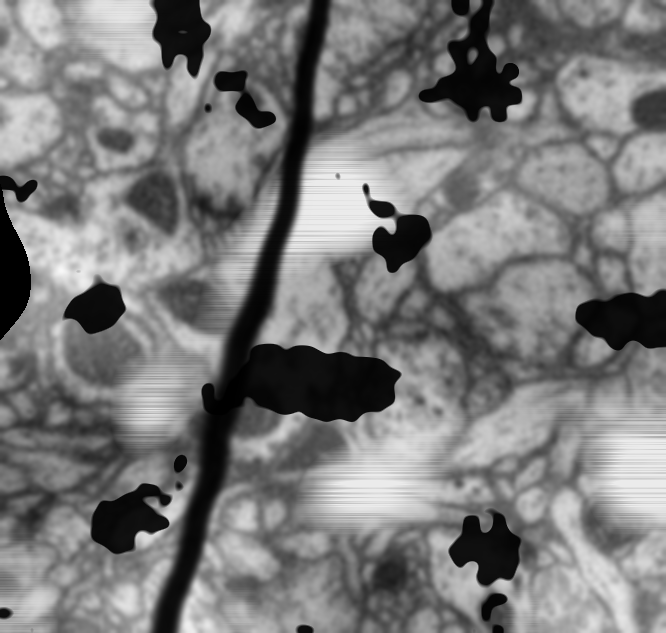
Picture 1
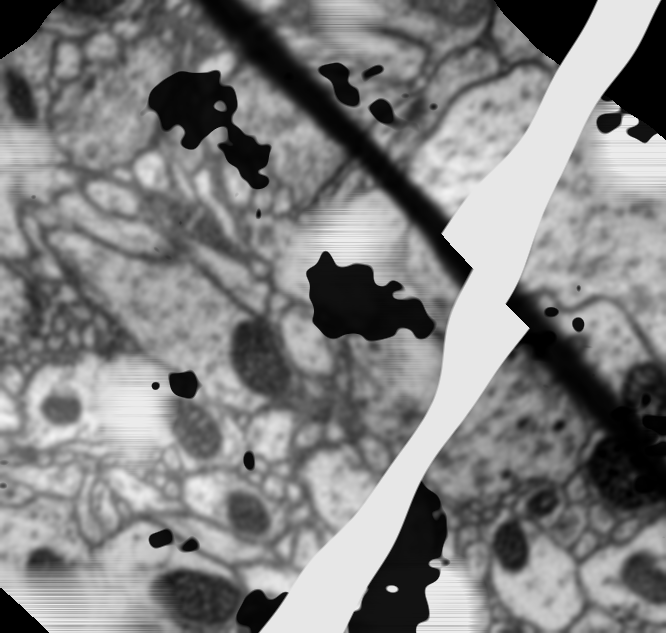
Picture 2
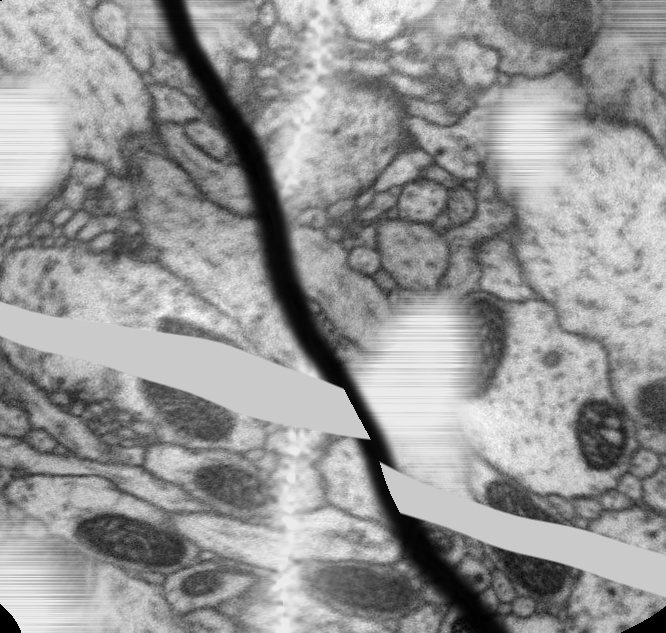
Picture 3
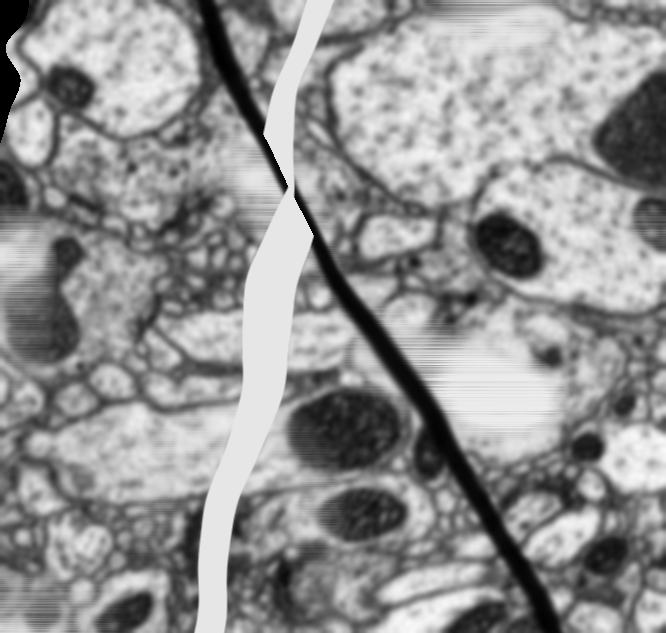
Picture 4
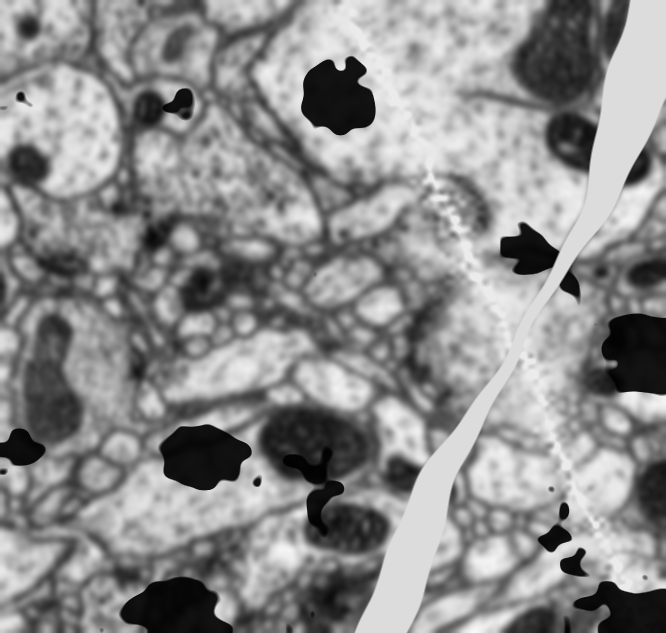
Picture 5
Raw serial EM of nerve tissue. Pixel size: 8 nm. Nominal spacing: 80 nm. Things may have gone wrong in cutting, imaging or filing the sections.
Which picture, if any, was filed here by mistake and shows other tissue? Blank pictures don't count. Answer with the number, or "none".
1

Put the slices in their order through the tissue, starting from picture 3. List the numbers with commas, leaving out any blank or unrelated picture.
3, 2, 5, 4

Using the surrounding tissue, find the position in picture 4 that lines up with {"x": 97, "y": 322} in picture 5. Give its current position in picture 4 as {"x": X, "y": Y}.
{"x": 115, "y": 257}

